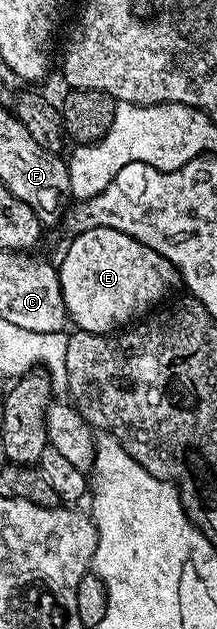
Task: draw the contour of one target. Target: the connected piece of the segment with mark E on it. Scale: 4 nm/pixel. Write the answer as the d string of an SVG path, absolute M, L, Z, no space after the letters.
M89 228L74 235L70 241L63 259L57 262L59 283L70 321L76 322L74 325L85 332L110 334L122 331L128 324L134 323L140 316L158 307L164 301L162 298L175 285L177 287L180 285L179 271L174 264L165 260L165 256L153 252L153 248L133 240L133 236L125 236L125 232L117 232L117 228Z

